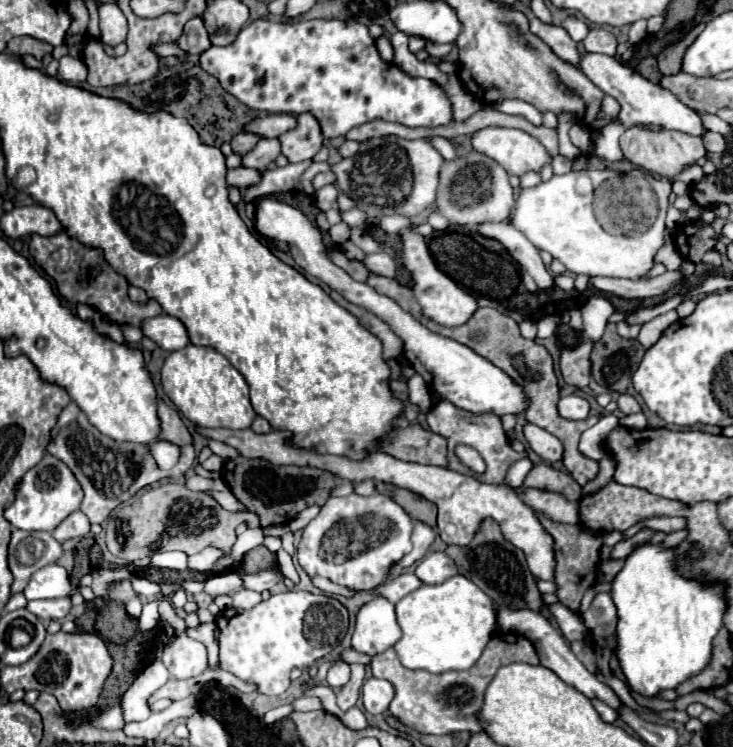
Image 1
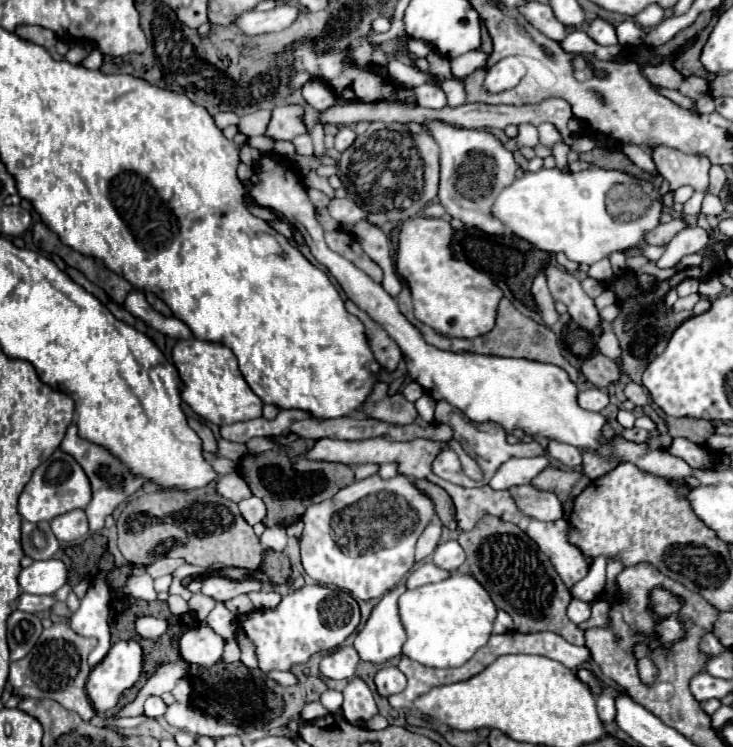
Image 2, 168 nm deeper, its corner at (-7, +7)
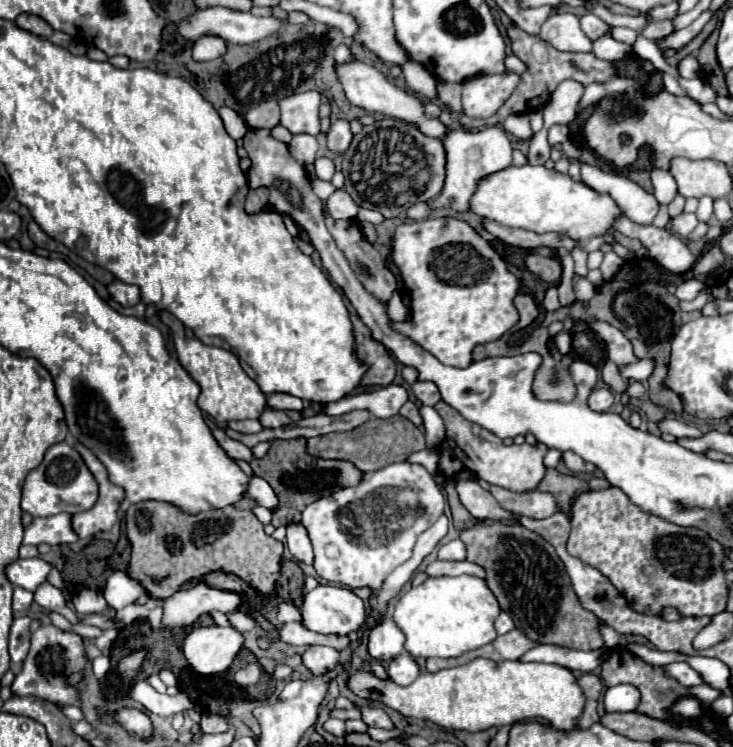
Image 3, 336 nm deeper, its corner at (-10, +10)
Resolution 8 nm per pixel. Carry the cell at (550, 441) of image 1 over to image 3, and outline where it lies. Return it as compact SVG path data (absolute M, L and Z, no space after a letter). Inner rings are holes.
M564 452L564 464L566 464L566 468L570 470L570 472L584 472L584 474L592 474L594 470L596 470L596 466L594 464L588 464L588 462L584 462L578 454L574 454L574 452Z

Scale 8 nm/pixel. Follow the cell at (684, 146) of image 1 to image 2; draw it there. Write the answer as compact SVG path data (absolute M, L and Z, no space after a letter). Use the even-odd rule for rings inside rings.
M651 147L651 159L663 179L671 183L671 189L691 185L695 191L707 191L711 167L707 157L687 155L673 147Z

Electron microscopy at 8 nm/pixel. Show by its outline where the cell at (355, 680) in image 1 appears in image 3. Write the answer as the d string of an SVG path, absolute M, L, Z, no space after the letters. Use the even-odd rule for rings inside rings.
M364 706L362 708L362 718L368 726L372 728L382 728L382 730L394 730L392 720L388 718L388 714L382 708L372 708L372 706Z

